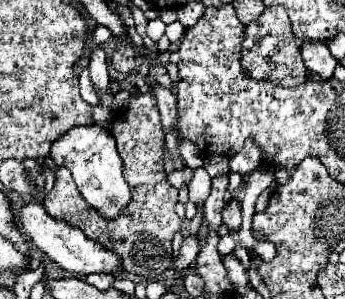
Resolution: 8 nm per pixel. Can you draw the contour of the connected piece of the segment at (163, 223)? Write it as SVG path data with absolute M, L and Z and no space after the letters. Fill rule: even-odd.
M153 91L129 101L123 113L117 113L111 135L117 141L117 151L125 165L125 179L131 185L133 199L121 211L117 219L105 219L95 209L91 209L79 195L71 173L65 167L57 167L57 179L53 191L45 197L45 211L73 227L79 227L89 239L101 243L109 251L115 251L123 259L123 269L127 277L135 281L151 281L167 271L173 263L171 241L181 229L183 221L175 213L177 189L169 185L163 171L163 127L159 121L159 111L155 105Z

